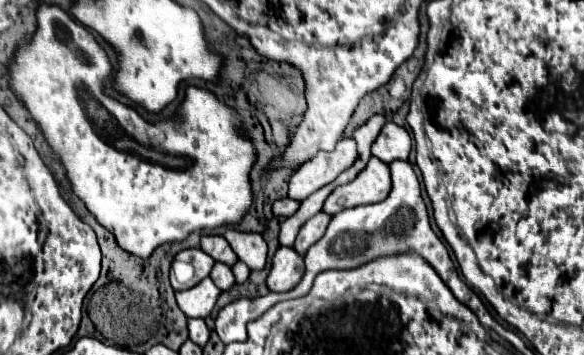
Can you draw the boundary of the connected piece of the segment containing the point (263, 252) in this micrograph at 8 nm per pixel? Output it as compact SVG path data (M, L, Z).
M227 229L225 235L227 243L249 269L263 269L267 263L267 243L259 233L243 233L237 229Z

